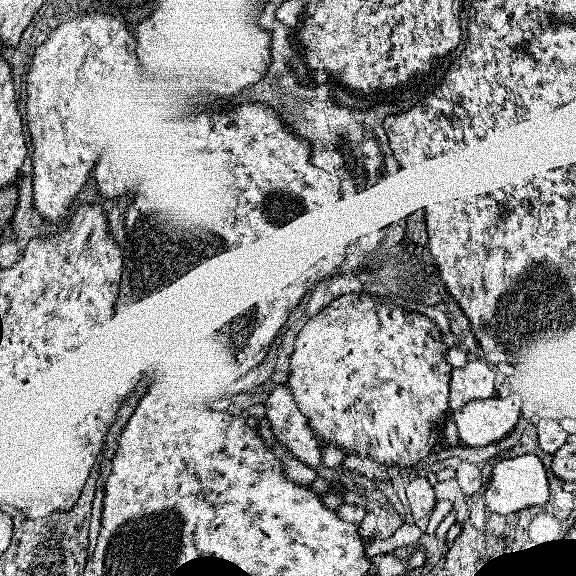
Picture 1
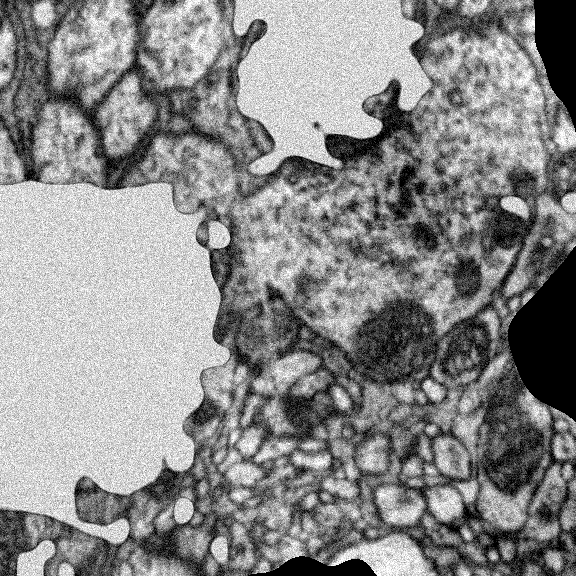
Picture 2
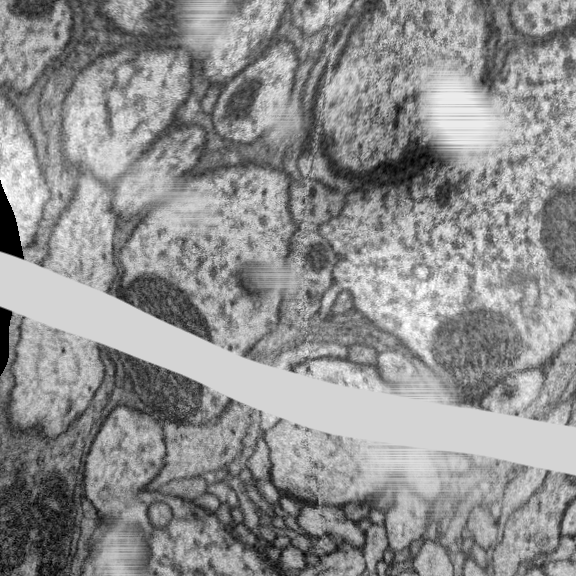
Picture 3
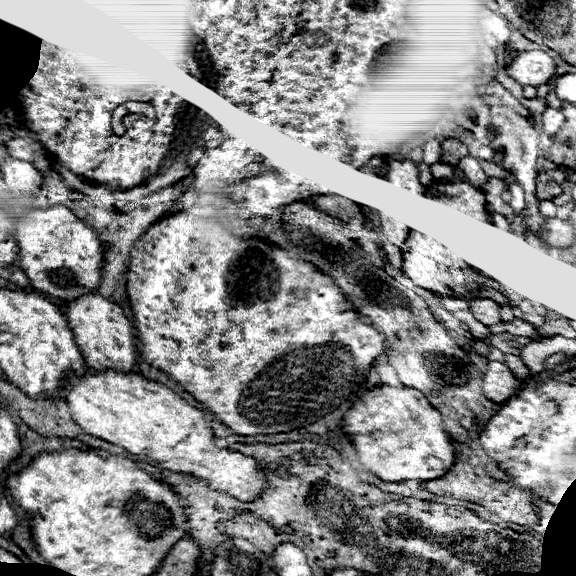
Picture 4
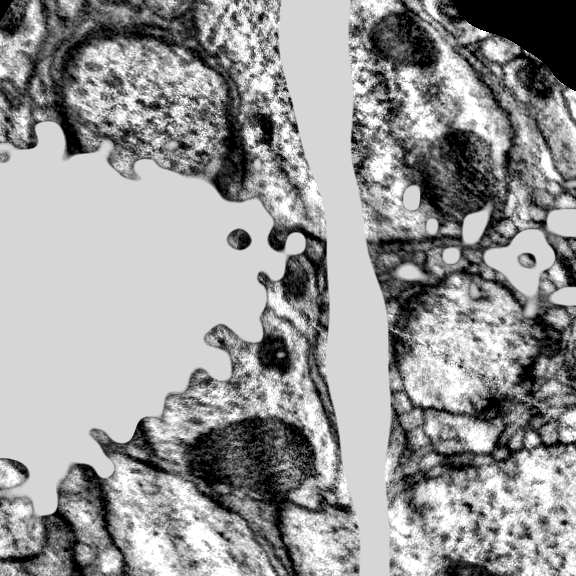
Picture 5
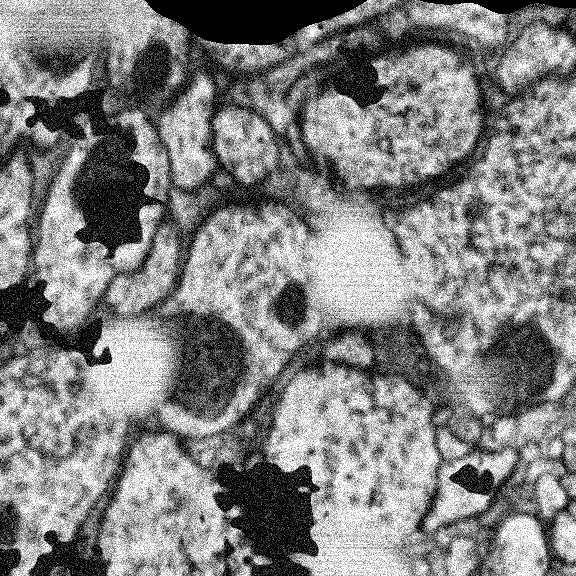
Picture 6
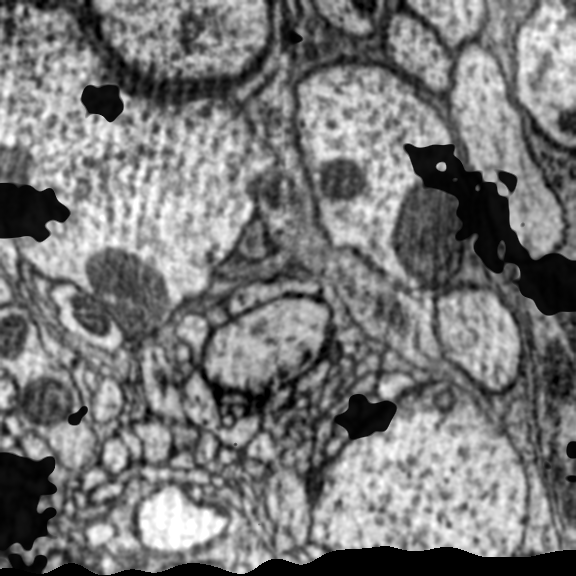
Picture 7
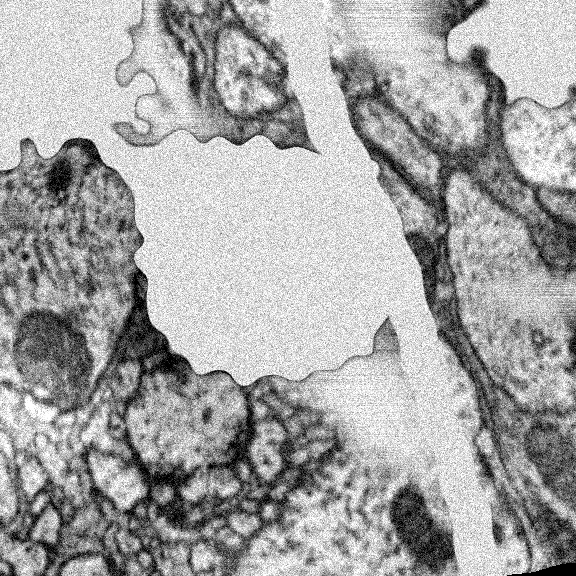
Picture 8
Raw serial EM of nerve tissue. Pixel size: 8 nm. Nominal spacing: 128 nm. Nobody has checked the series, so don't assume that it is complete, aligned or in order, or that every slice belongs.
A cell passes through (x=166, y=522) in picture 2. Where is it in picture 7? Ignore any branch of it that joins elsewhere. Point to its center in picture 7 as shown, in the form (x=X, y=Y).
(x=391, y=386)

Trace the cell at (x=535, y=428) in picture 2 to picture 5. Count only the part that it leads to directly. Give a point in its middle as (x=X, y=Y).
(x=540, y=90)

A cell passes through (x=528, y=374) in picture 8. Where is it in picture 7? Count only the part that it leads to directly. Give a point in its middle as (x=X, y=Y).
(x=524, y=219)

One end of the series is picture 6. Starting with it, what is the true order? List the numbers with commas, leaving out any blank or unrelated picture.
6, 1, 5, 8, 3, 7, 4, 2

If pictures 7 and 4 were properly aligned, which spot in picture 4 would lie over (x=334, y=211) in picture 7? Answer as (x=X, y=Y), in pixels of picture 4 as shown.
(x=301, y=265)

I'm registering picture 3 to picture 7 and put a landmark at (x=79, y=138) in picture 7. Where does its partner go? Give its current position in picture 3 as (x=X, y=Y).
(x=491, y=194)

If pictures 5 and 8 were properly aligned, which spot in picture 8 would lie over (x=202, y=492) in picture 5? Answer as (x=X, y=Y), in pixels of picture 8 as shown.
(x=448, y=279)

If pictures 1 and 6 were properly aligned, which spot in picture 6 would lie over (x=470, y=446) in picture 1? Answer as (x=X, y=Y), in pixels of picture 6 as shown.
(x=458, y=522)

